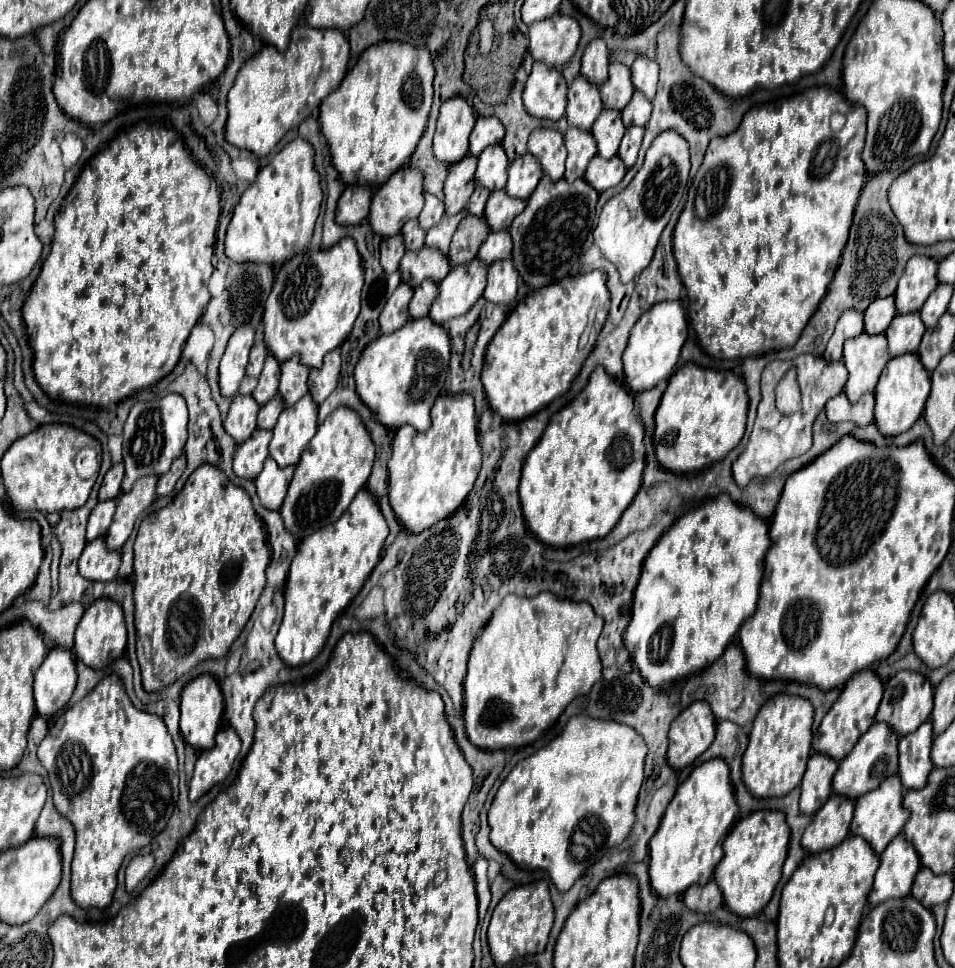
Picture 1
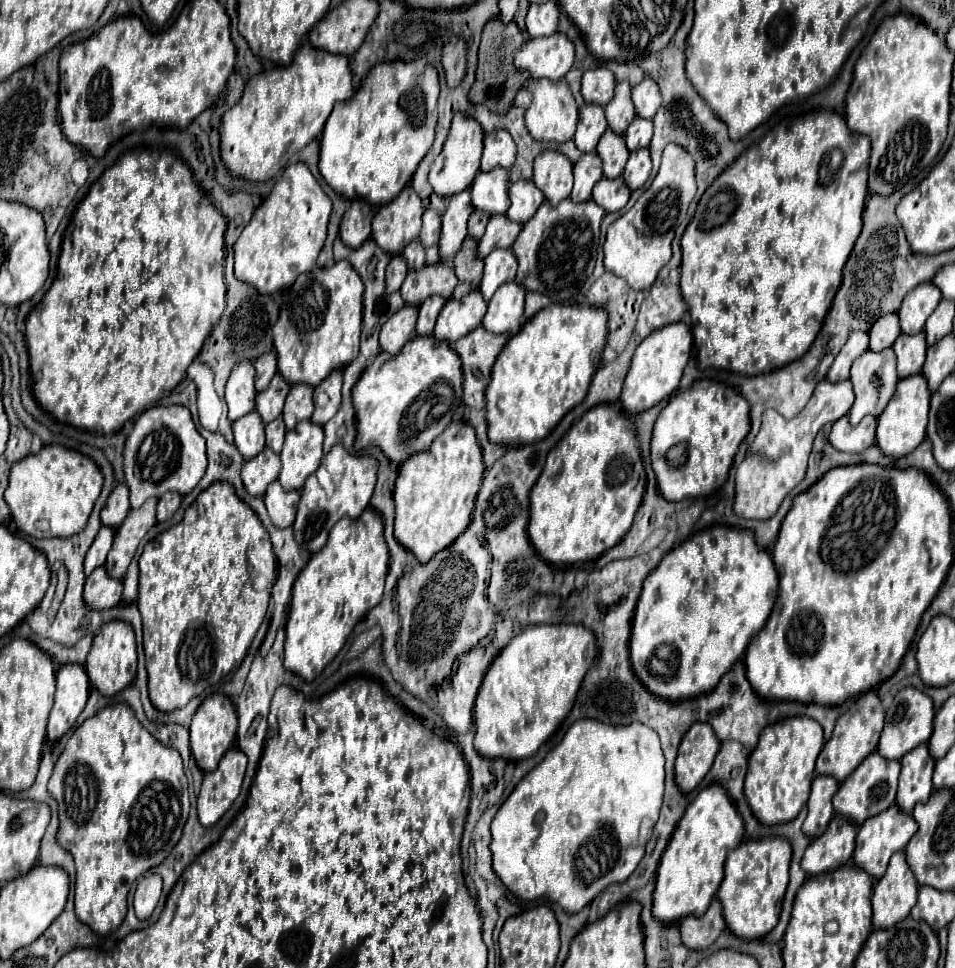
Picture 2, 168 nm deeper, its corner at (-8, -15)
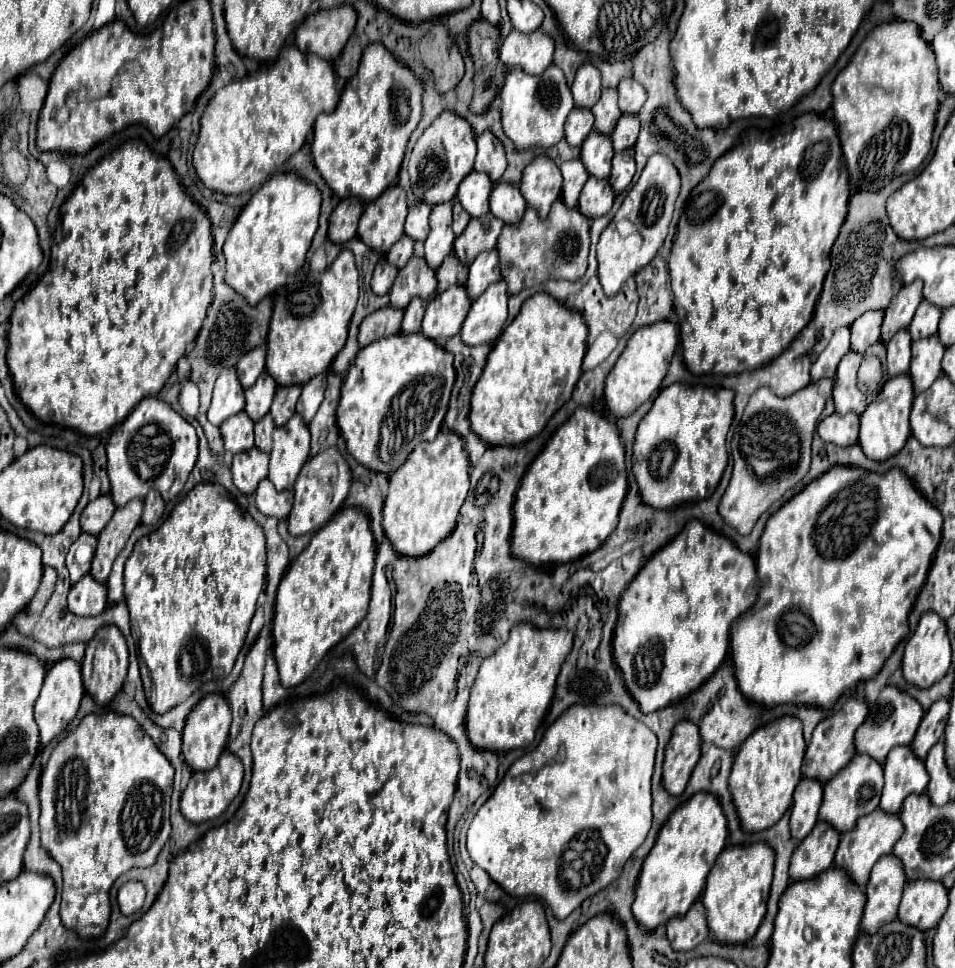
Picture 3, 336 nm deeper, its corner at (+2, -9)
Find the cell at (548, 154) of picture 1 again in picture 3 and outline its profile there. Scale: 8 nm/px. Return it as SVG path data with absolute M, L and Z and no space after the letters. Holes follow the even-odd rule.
M546 155L536 157L522 173L520 193L530 207L538 211L538 217L544 219L550 211L550 205L560 197L562 175L558 165Z

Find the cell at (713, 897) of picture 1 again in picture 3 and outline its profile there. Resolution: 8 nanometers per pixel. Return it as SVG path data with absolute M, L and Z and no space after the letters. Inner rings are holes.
M700 901L690 907L686 917L674 917L668 925L668 941L674 951L690 951L700 945L708 935L706 915Z

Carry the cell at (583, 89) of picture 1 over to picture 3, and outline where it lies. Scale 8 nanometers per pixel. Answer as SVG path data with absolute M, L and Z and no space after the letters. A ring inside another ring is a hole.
M576 107L566 119L566 141L570 147L580 147L594 127L594 115L590 109Z

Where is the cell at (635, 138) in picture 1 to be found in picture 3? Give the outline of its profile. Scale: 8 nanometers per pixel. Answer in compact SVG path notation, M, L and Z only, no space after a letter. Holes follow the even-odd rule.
M626 149L626 151L622 151L622 153L616 153L614 159L612 159L612 173L610 173L610 177L608 177L610 187L614 189L616 195L622 193L622 191L630 185L634 173L636 173L634 151L632 151L632 149Z

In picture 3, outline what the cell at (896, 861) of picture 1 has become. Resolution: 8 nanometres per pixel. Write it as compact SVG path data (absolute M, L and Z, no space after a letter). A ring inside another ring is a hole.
M894 855L880 857L866 885L868 901L862 917L862 929L866 933L874 933L882 925L896 919L904 885L906 885L906 875L902 863Z

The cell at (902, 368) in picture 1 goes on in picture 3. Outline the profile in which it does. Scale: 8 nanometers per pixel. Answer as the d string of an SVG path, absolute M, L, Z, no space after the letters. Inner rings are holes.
M898 375L898 377L892 377L884 383L878 397L860 415L860 439L858 439L858 443L868 459L886 461L888 457L896 455L904 447L904 443L910 437L908 415L912 409L912 399L914 399L914 389L910 385L910 377Z

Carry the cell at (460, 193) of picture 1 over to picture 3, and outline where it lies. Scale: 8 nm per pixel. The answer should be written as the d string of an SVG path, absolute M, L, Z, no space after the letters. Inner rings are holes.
M450 203L436 205L430 215L430 235L426 239L426 261L430 269L436 269L444 257L452 253L454 231L452 231L452 209Z

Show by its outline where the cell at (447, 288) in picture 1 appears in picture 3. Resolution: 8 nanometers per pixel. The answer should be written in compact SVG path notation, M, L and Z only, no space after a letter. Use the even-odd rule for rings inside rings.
M454 285L446 289L442 295L436 295L426 309L424 321L422 321L422 335L444 341L460 333L462 321L466 319L470 309L470 299L466 295L466 289L460 285Z

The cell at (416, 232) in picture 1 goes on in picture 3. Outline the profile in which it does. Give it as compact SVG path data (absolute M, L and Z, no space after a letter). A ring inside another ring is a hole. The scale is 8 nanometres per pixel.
M402 235L402 237L392 245L392 249L386 253L386 259L388 259L392 265L396 265L398 269L402 269L402 267L408 263L408 259L412 257L412 245L414 245L414 241L412 241L410 237Z

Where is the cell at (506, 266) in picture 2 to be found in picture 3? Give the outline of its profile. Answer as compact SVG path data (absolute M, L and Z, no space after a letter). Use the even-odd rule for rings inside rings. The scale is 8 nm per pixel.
M496 249L480 253L474 259L474 263L470 265L470 275L468 275L468 283L466 283L468 297L474 301L478 295L482 295L486 291L488 285L492 285L500 279L502 277L500 277L500 265L498 265Z

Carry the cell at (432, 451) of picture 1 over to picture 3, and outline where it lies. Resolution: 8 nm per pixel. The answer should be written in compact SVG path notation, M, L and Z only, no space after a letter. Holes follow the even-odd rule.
M442 429L434 441L416 445L406 463L390 475L390 491L384 501L382 525L392 549L398 555L428 555L454 531L460 507L470 489L468 469L468 453L462 439L450 429Z

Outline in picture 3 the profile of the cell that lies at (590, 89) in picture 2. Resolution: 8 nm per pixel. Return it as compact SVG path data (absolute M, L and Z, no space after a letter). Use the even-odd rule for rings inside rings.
M582 65L576 73L576 79L572 83L572 95L576 101L576 107L592 107L602 93L600 85L600 71L594 65Z

